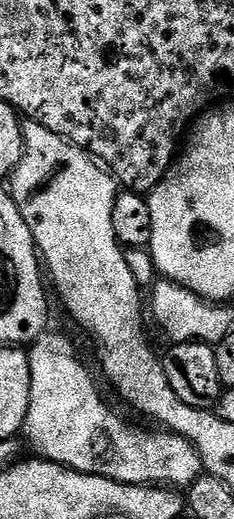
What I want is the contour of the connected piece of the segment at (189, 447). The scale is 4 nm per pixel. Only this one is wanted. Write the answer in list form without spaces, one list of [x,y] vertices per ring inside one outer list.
[[[45,332],[27,350],[32,378],[29,414],[22,433],[28,436],[33,454],[123,485],[175,487],[180,491],[193,485],[202,473],[195,445],[174,432],[147,433],[115,417],[96,394],[96,385],[87,367],[76,358],[75,347],[62,334],[52,332]]]

